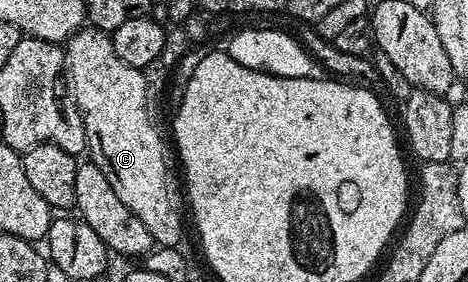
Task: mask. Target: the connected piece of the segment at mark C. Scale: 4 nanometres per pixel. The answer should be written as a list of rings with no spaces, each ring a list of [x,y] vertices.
[[[83,28],[76,31],[70,38],[67,38],[64,43],[64,77],[69,97],[76,104],[76,108],[82,114],[82,119],[84,120],[89,161],[94,162],[96,168],[100,168],[100,172],[104,172],[104,176],[108,176],[108,184],[112,184],[116,196],[120,196],[120,201],[126,207],[132,208],[132,216],[140,216],[140,220],[144,223],[144,228],[148,228],[148,232],[152,232],[152,240],[158,246],[177,247],[179,245],[178,241],[182,238],[182,218],[174,211],[174,206],[170,203],[170,190],[166,187],[166,154],[162,151],[161,136],[154,131],[154,126],[156,126],[155,119],[150,118],[146,111],[146,85],[144,84],[142,71],[132,68],[132,64],[124,64],[124,60],[120,60],[120,56],[116,56],[114,39],[107,31]]]

